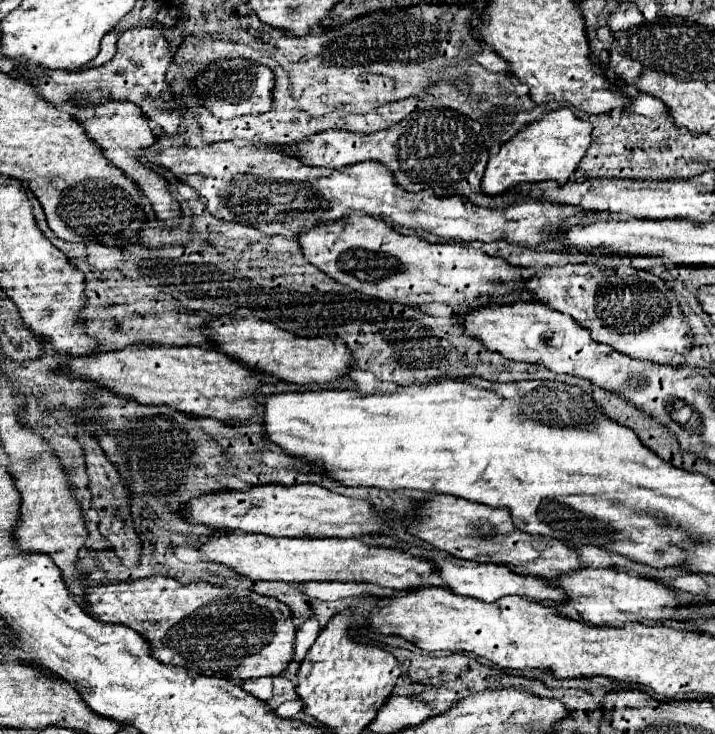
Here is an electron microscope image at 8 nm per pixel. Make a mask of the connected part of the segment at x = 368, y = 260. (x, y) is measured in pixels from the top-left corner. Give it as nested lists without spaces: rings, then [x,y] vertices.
[[[363,212],[339,218],[339,222],[323,222],[323,226],[315,224],[311,230],[299,232],[297,242],[305,258],[321,272],[325,272],[329,278],[383,302],[399,302],[405,306],[443,302],[461,306],[473,304],[477,296],[499,296],[523,288],[523,278],[519,275],[520,268],[508,264],[502,258],[493,258],[481,250],[459,244],[431,244],[417,236],[403,236],[381,218],[373,218]]]

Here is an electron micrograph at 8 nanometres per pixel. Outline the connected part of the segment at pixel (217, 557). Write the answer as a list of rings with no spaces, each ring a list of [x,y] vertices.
[[[227,532],[219,538],[211,538],[203,546],[199,546],[199,552],[209,562],[223,564],[237,572],[239,576],[245,576],[249,580],[283,580],[283,582],[373,582],[379,586],[387,586],[393,590],[407,590],[407,588],[419,588],[423,584],[437,584],[437,572],[433,570],[433,564],[423,558],[415,558],[409,552],[395,550],[395,548],[379,548],[379,546],[367,546],[359,538],[273,538],[265,534],[235,534]]]

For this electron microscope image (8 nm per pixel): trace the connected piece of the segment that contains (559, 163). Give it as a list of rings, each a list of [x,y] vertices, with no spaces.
[[[567,106],[541,116],[507,140],[501,150],[489,158],[483,176],[483,192],[495,196],[523,182],[567,182],[591,144],[591,130],[591,122],[575,118]]]

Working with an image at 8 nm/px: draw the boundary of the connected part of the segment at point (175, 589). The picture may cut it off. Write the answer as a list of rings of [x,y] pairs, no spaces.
[[[149,576],[117,584],[89,586],[85,590],[83,610],[101,622],[125,624],[133,628],[137,634],[147,638],[147,642],[151,642],[151,652],[165,664],[187,666],[203,676],[227,678],[231,682],[283,674],[291,662],[297,632],[291,610],[275,598],[259,596],[247,588],[225,588],[213,586],[209,582],[181,584],[167,576]]]

